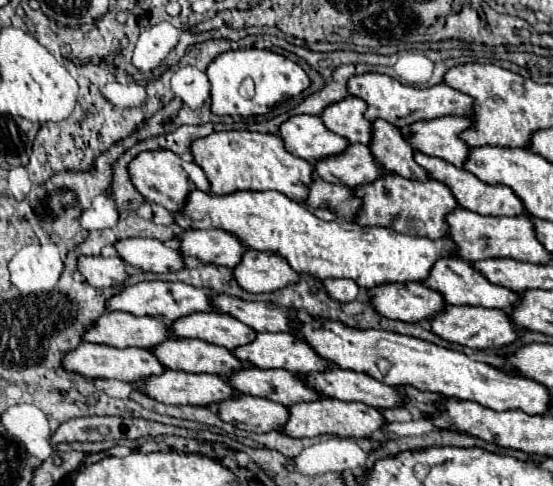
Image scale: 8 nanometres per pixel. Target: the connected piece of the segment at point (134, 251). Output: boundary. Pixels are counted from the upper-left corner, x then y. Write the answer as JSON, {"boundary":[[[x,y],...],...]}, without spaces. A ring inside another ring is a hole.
{"boundary":[[[124,239],[116,243],[116,249],[128,265],[142,267],[144,271],[168,273],[186,267],[182,251],[168,247],[158,239]]]}

